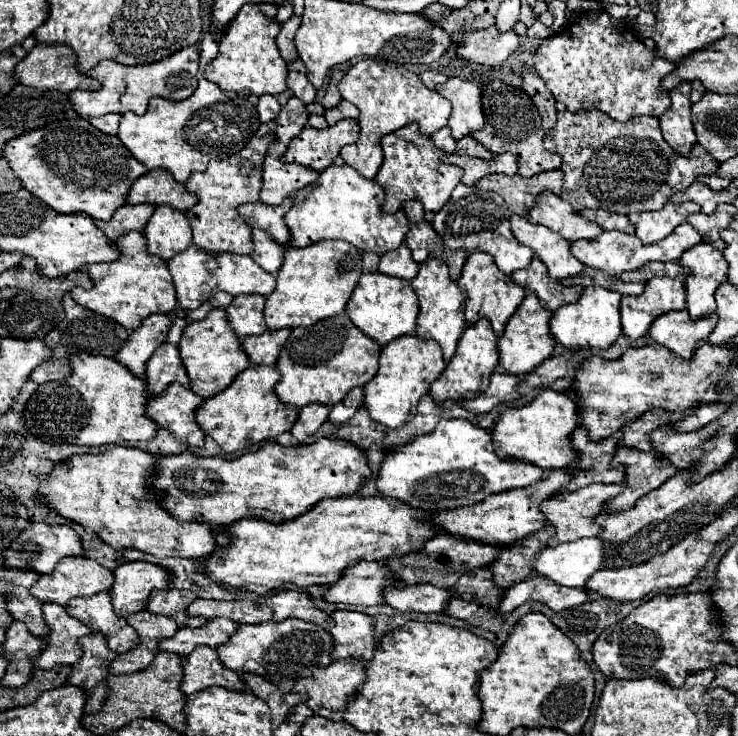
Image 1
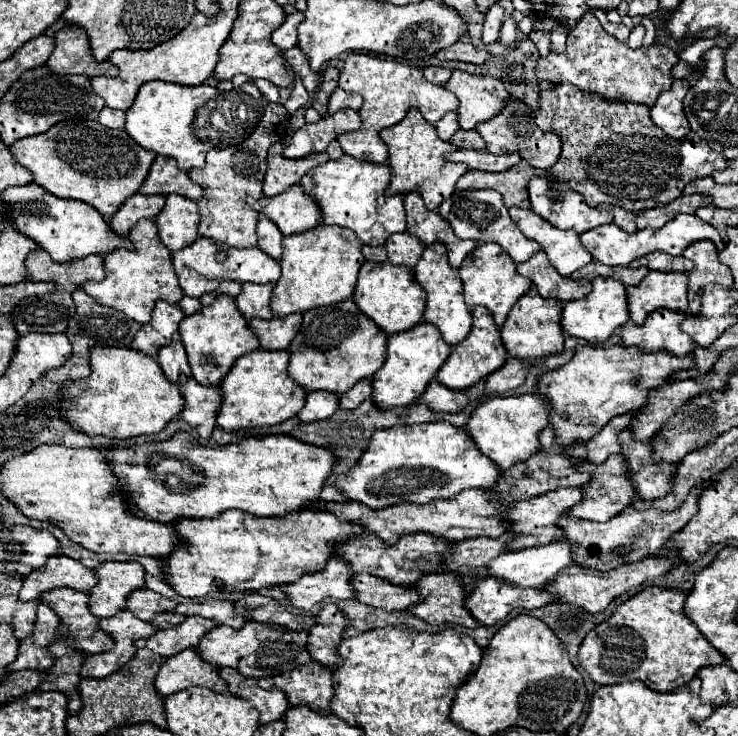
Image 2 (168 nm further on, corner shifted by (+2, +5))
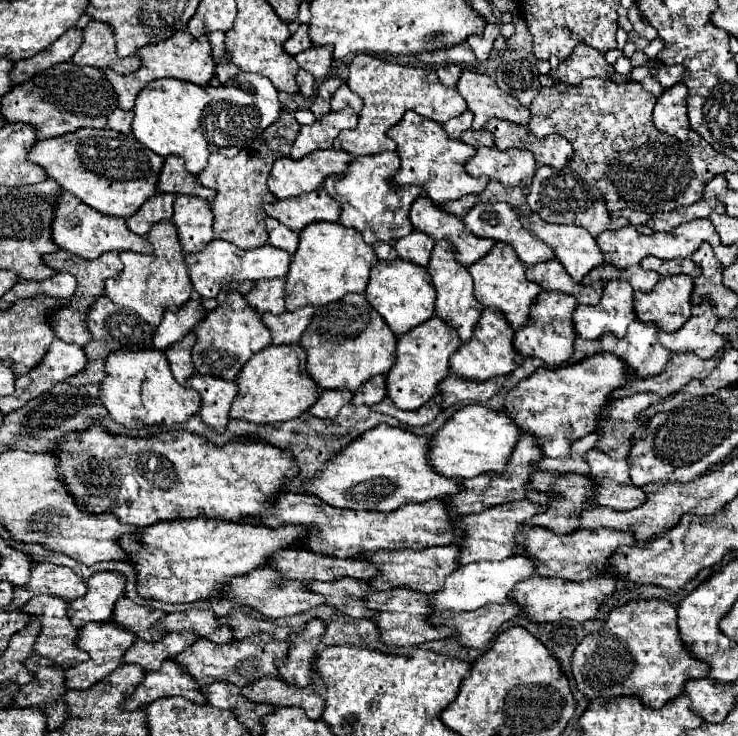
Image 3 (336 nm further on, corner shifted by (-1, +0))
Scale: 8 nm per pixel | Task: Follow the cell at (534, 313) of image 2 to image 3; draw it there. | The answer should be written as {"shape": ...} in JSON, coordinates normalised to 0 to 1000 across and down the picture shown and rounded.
{"shape":[[[736,394],[728,402],[728,408],[720,413],[720,429],[714,440],[698,451],[698,459],[695,459],[698,476],[706,484],[733,486],[741,497],[763,497],[776,484],[776,462],[782,457],[774,435],[779,416],[782,416],[782,408],[776,402]]]}

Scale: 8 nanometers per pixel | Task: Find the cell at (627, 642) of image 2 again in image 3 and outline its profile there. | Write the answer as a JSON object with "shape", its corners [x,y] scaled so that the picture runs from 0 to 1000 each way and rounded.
{"shape":[[[858,815],[828,829],[817,856],[798,861],[776,889],[776,921],[795,948],[836,948],[869,943],[882,962],[925,943],[928,927],[955,921],[961,902],[944,897],[925,875],[917,853],[917,829],[901,815]]]}

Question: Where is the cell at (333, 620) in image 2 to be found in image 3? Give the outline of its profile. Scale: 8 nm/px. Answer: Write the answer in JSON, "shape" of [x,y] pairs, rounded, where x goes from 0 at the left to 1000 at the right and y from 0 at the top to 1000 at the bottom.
{"shape":[[[419,842],[416,853],[402,864],[397,880],[392,883],[386,897],[375,897],[375,908],[383,924],[397,927],[408,935],[421,932],[421,916],[424,916],[424,899],[430,894],[430,880],[435,875],[435,867],[440,861],[440,845],[435,842]]]}

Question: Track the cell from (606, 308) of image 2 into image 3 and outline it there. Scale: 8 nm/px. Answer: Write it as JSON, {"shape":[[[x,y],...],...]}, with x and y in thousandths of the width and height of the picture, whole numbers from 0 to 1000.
{"shape":[[[847,380],[822,383],[809,416],[785,413],[776,424],[779,448],[790,462],[812,462],[817,454],[841,459],[858,435],[858,391]]]}

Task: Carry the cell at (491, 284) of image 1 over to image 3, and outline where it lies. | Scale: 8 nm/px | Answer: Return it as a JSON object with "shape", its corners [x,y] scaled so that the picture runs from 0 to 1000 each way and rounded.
{"shape":[[[671,329],[671,334],[663,340],[660,348],[654,348],[649,356],[636,361],[636,370],[644,380],[644,405],[646,410],[660,418],[668,416],[682,424],[684,435],[695,448],[706,446],[717,432],[717,416],[733,397],[733,391],[722,383],[714,383],[711,378],[711,361],[703,356],[698,340],[690,332]]]}

